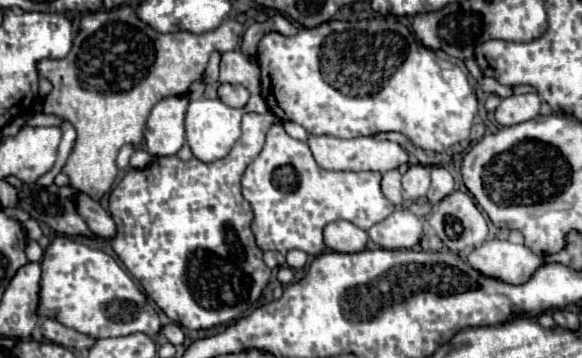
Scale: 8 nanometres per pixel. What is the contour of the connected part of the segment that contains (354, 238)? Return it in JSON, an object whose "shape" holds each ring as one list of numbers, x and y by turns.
{"shape":[[334,221,324,227,324,245,338,253,358,253,366,249,368,233,350,221]]}

